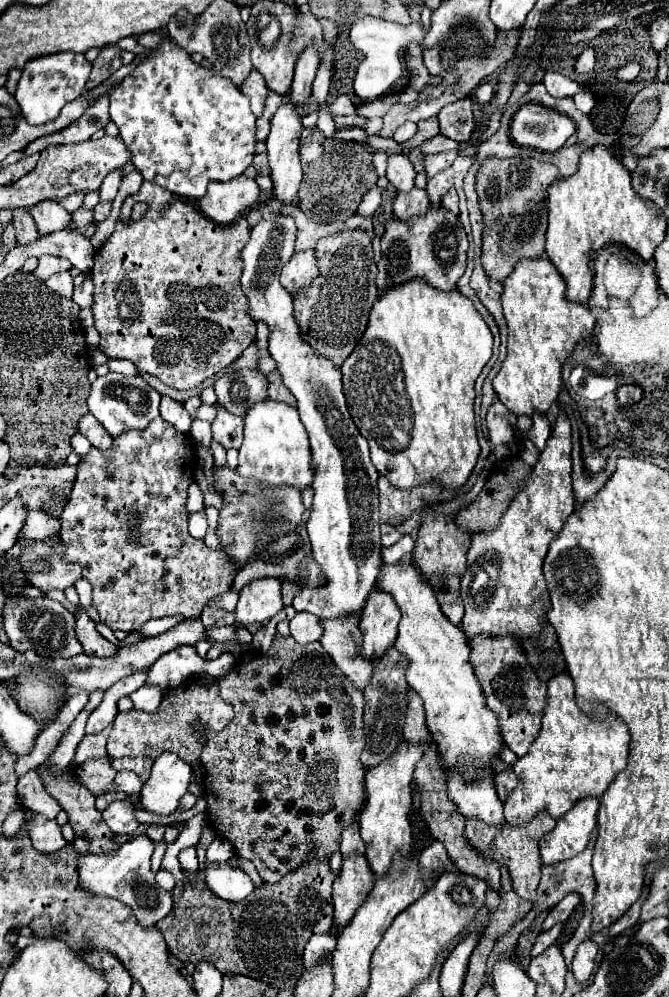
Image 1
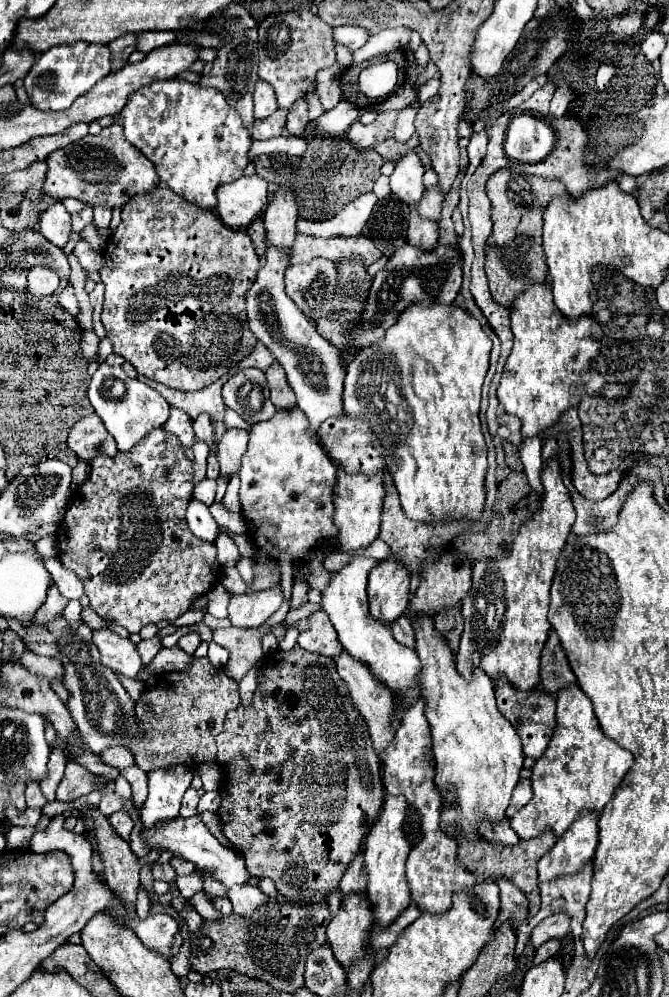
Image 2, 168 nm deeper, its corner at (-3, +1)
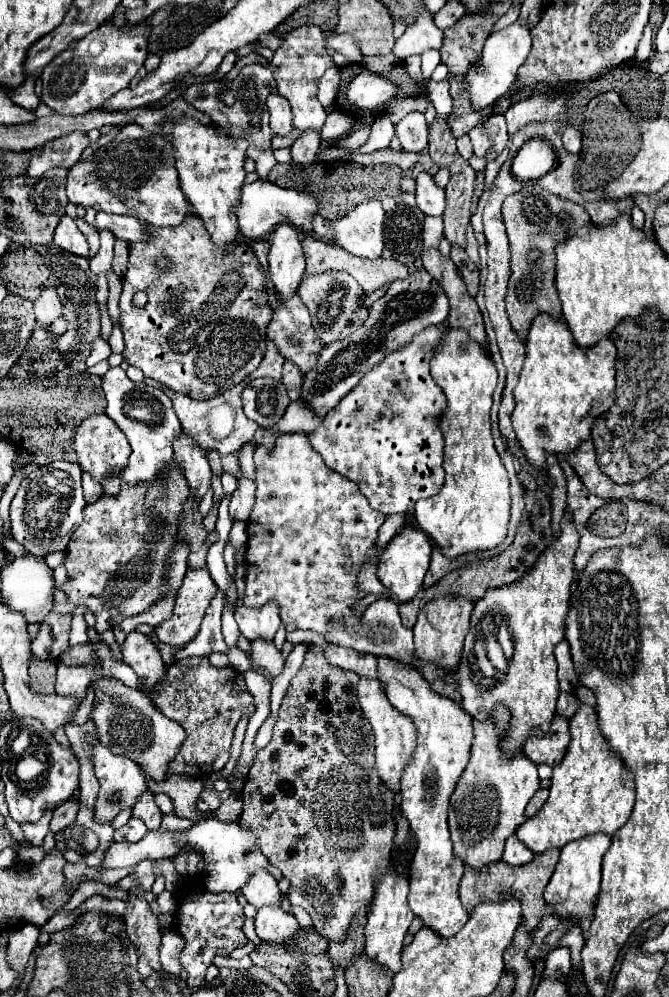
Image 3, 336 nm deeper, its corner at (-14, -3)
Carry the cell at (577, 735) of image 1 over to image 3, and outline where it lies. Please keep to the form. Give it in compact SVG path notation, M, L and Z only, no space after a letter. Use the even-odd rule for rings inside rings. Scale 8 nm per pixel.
M582 704L570 718L572 738L564 760L554 768L550 796L542 810L516 830L518 840L536 854L542 854L550 848L562 848L564 844L588 834L602 832L612 836L632 814L634 780L630 780L622 760L618 760L618 756L606 748L596 718L596 710L586 704Z

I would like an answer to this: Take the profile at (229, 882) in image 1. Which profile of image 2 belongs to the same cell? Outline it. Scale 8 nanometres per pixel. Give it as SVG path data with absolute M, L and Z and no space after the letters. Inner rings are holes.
M251 884L231 886L227 892L227 898L233 904L233 912L241 916L249 916L259 904L267 902L267 896L257 886L251 886Z

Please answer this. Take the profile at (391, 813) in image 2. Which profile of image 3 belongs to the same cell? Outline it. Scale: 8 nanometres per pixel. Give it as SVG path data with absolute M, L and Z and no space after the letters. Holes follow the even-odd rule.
M392 868L376 882L374 888L374 904L368 912L368 924L364 928L366 936L366 948L364 954L378 962L382 968L386 968L390 974L400 972L402 962L400 962L400 950L404 944L404 936L408 932L408 926L414 918L414 914L408 908L408 880L404 876L398 876Z

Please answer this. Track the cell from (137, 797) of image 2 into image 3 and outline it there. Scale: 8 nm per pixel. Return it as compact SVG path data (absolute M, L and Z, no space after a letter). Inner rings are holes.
M146 792L142 796L142 800L138 800L138 804L132 808L132 816L140 818L148 826L148 830L158 830L160 828L162 812L160 812L160 808L156 808L152 792Z

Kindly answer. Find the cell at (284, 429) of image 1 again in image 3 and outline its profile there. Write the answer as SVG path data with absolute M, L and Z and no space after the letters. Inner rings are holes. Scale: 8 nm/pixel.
M304 432L282 434L274 448L256 446L256 506L248 520L246 542L246 592L244 606L260 608L266 602L280 606L284 624L294 624L298 630L312 630L316 634L328 632L328 622L336 620L352 626L360 620L354 612L356 604L366 596L358 590L358 574L362 566L376 554L378 528L386 516L370 508L358 486L344 476L326 468L322 456L314 452Z

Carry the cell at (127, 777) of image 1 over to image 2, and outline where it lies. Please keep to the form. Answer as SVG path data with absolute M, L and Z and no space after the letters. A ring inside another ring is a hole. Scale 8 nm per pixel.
M69 760L67 768L65 768L65 776L57 786L57 800L73 802L93 790L107 786L107 784L109 782L103 776L95 776L93 772L89 772L81 764L75 764L73 760Z

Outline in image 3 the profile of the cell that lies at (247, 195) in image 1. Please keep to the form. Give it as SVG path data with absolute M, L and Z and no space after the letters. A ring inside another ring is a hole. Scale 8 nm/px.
M258 180L258 182L246 184L242 188L240 204L236 208L236 216L238 216L240 230L248 240L264 240L282 222L292 224L294 228L298 228L302 232L312 232L312 220L318 214L318 206L320 206L320 202L312 194L298 192L298 190L286 190L286 188L280 188L272 182Z

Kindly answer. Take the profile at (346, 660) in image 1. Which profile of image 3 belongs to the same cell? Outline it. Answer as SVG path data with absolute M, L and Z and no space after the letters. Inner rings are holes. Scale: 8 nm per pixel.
M360 680L358 684L358 702L362 706L364 716L370 720L374 736L376 736L376 770L380 780L396 794L400 792L400 780L414 758L416 750L416 728L408 716L398 712L386 698L386 694L380 688L378 680Z

